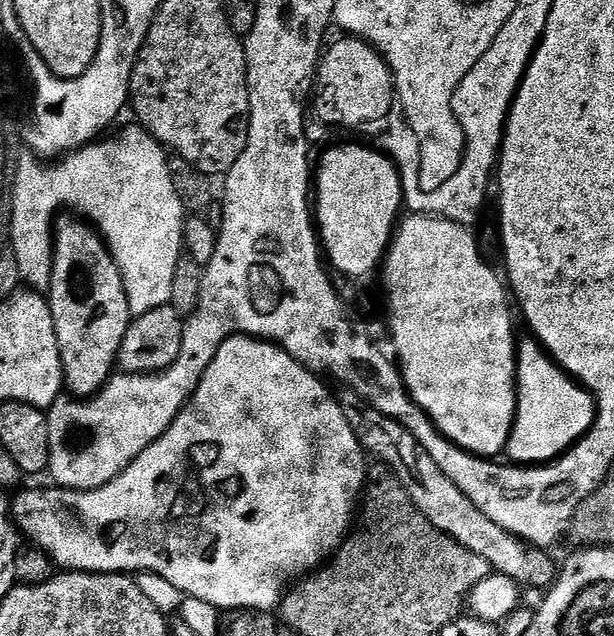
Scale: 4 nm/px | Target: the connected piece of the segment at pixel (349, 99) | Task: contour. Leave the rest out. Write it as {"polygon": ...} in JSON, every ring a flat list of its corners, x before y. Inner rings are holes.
{"polygon":[[341,43,318,69,321,89,312,107,320,122,326,125,356,127,376,123,387,117,396,103,396,90,390,67,361,43]]}

